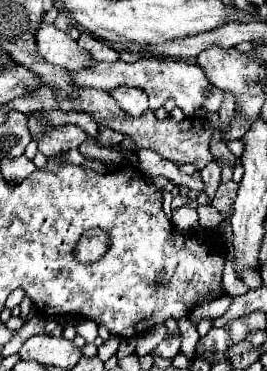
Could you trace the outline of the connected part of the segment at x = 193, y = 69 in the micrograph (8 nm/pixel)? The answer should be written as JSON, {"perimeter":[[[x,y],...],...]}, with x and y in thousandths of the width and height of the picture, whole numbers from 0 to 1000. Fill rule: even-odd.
{"perimeter":[[[524,156],[517,167],[360,167],[345,189],[322,189],[315,199],[270,199],[277,232],[315,237],[390,237],[427,243],[442,232],[502,232],[554,253],[558,291],[584,302],[629,264],[659,270],[659,286],[682,291],[689,313],[719,313],[764,275],[764,243],[787,232],[779,210],[764,205],[764,189],[742,173],[689,167],[689,162],[637,162],[637,156]]]}

